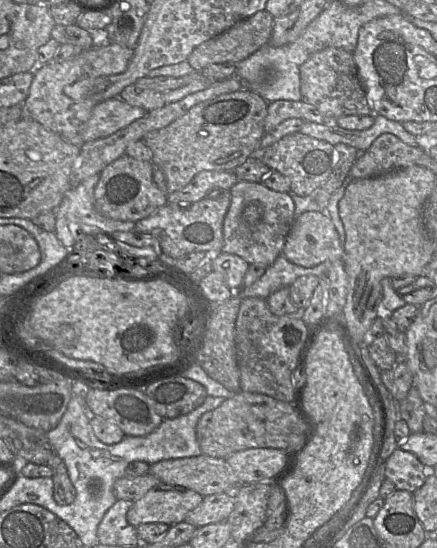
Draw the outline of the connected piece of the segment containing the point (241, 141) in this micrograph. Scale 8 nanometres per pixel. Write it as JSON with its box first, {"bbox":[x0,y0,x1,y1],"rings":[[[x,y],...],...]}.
{"bbox":[143,89,268,192],"rings":[[[242,89],[201,102],[167,127],[147,133],[143,140],[152,153],[152,164],[165,175],[167,192],[183,189],[202,171],[234,172],[249,157],[258,154],[260,142],[266,133],[264,121],[267,109],[268,102],[257,92]]]}

